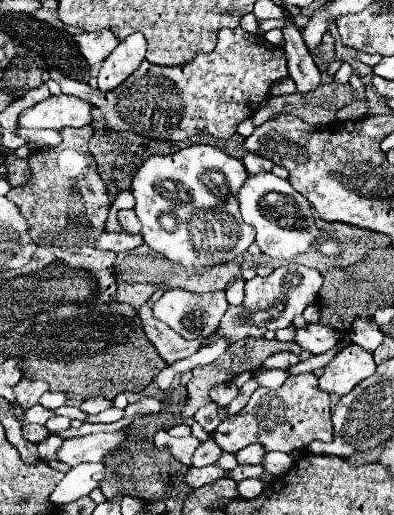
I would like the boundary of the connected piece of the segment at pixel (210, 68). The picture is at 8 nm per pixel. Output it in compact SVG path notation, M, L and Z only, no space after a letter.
M242 27L220 29L216 49L208 55L196 55L188 65L158 67L144 61L122 85L106 93L92 89L88 83L70 79L60 71L50 69L46 63L44 69L50 71L50 79L62 87L62 93L96 105L104 113L110 129L126 129L160 141L184 141L198 133L230 139L236 133L236 127L252 117L258 105L270 95L270 87L288 77L284 53Z

